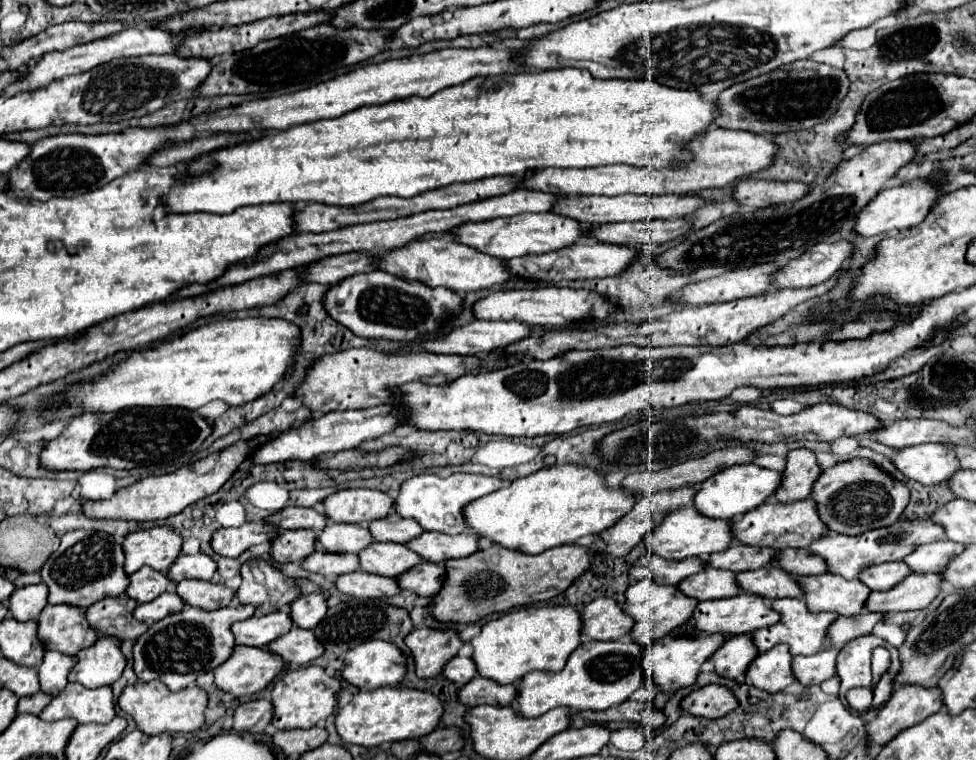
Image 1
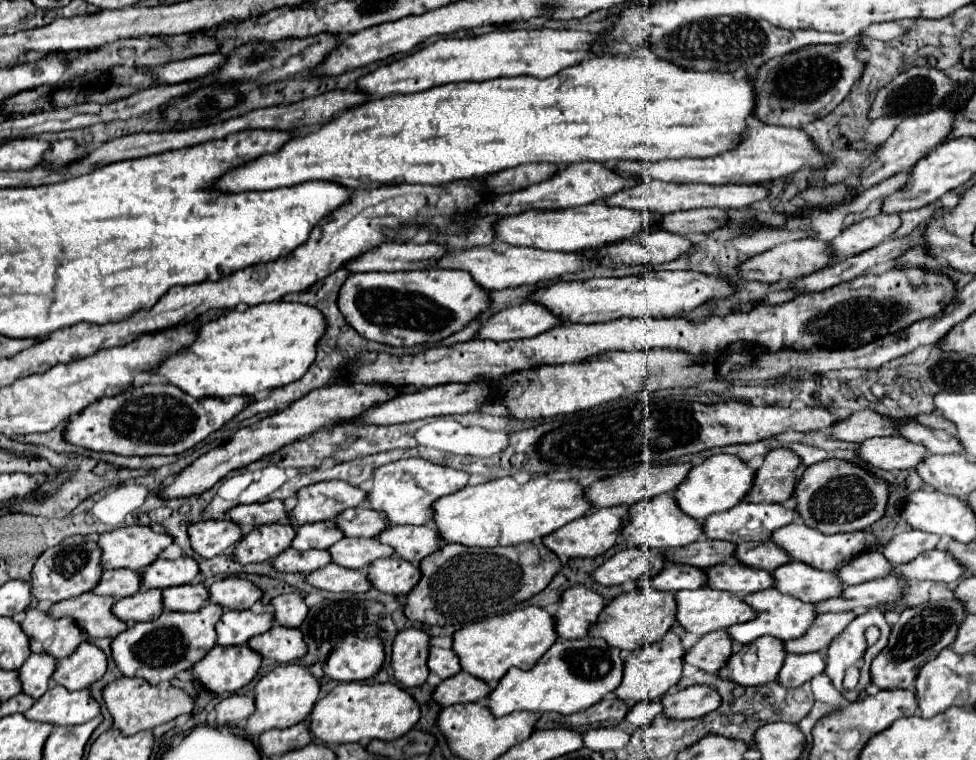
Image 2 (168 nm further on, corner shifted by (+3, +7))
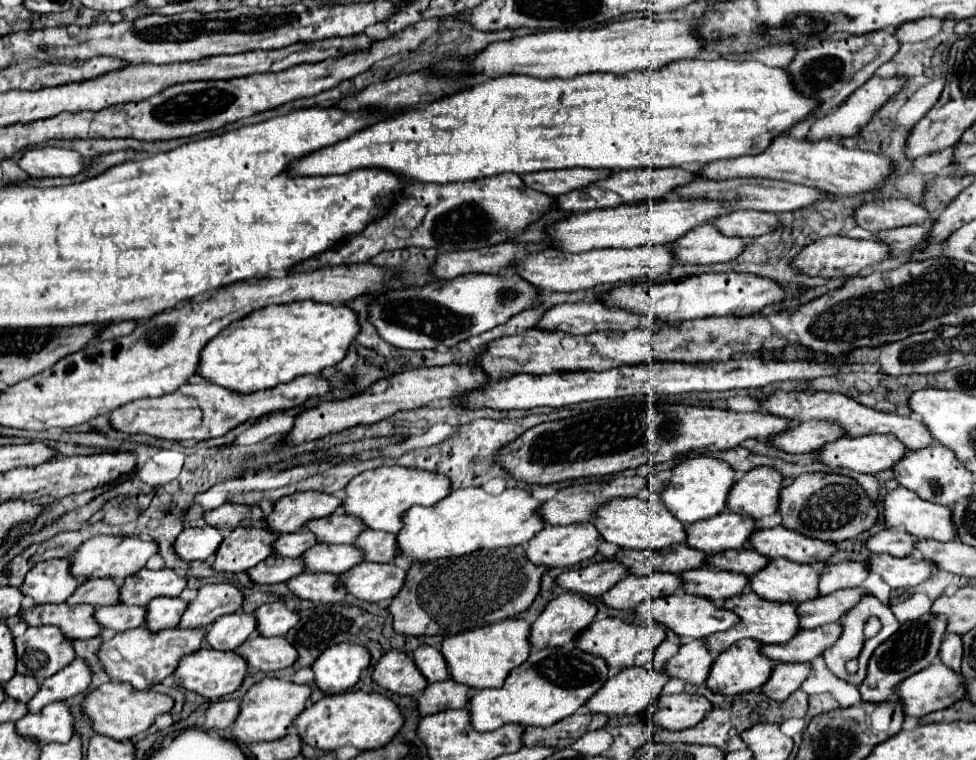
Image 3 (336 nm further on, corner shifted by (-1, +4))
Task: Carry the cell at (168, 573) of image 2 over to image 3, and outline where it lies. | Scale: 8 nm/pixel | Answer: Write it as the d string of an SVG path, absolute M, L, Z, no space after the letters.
M141 569L137 575L129 575L119 587L119 603L145 607L155 597L179 597L187 579L171 569L149 571Z

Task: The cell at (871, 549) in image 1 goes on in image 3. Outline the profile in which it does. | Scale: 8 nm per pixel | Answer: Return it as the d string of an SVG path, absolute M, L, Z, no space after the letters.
M783 525L753 531L753 535L749 537L749 545L767 559L785 557L797 563L821 563L823 565L823 561L835 553L835 547L831 543L805 537Z

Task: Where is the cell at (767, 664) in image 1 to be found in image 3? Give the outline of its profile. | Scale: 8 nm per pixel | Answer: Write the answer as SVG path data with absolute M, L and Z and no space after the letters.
M745 639L733 643L729 651L723 651L705 681L707 689L721 695L737 695L745 691L755 691L771 675L771 661L759 653L759 643Z

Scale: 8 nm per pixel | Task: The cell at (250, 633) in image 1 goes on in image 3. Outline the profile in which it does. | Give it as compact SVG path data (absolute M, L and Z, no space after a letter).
M229 613L207 629L207 645L217 651L233 651L239 647L257 627L257 621L253 615L247 613Z

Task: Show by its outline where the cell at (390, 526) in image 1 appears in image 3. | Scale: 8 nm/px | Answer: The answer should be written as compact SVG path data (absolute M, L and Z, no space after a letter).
M341 509L333 511L327 517L313 519L303 527L307 531L313 531L317 543L353 543L353 539L365 529L359 519L341 513Z

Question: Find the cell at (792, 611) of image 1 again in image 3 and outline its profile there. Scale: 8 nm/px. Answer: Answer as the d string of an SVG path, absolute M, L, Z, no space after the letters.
M745 591L741 595L735 595L733 599L725 599L723 609L733 611L739 617L739 623L735 623L727 631L713 633L713 635L705 637L705 647L713 653L723 653L725 649L731 647L731 643L735 643L739 639L755 639L763 645L767 645L767 643L785 643L799 631L799 617L795 613L793 603L769 603L753 591Z

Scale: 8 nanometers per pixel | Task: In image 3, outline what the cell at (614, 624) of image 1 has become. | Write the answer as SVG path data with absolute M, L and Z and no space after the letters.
M563 593L549 601L543 613L535 619L531 625L529 643L533 649L561 647L585 631L595 613L595 603L589 603L575 593Z

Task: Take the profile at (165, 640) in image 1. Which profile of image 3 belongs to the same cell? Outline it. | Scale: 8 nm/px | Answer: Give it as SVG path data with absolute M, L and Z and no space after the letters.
M145 627L129 629L123 633L115 633L109 641L99 645L97 657L105 673L111 681L125 681L131 683L135 689L149 689L151 685L161 683L167 675L171 675L181 657L189 655L205 645L205 631L203 629L167 629L161 633L149 633Z

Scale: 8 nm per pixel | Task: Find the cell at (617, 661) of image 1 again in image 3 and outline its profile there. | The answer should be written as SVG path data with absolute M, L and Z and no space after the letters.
M567 643L563 647L547 647L541 651L531 651L529 659L515 667L501 689L481 689L473 691L467 709L471 723L477 731L493 731L497 727L515 725L535 725L549 727L569 715L573 715L593 693L597 693L609 679L609 667L601 657L587 655Z

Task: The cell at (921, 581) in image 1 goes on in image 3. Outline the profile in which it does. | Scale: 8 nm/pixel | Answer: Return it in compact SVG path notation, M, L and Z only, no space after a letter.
M841 589L821 599L813 599L813 603L799 603L797 615L801 615L801 629L815 629L825 623L839 621L859 599L865 595L867 589Z

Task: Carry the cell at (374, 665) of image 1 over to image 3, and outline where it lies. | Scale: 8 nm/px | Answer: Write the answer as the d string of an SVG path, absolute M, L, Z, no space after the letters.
M341 643L325 649L319 659L311 665L315 675L315 685L331 695L345 693L357 681L361 671L369 665L369 653L361 645Z

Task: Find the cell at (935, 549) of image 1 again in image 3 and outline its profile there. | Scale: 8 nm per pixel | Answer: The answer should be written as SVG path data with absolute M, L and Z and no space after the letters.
M883 529L875 535L871 535L865 545L871 553L889 553L893 557L905 557L913 551L915 545L915 537L911 537L905 531L897 531L897 529Z

